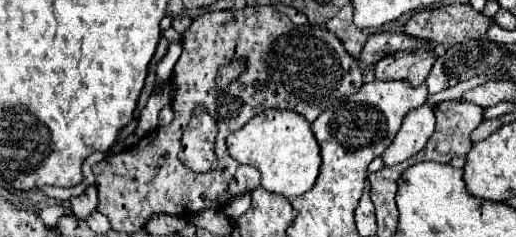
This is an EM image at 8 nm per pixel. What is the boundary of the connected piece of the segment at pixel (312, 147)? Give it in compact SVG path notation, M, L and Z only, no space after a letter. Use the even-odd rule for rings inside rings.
M268 108L260 112L246 126L242 126L242 130L230 134L228 152L234 160L260 170L262 188L290 200L302 196L314 186L322 164L318 140L314 140L314 134L310 132L310 122L304 116L298 116L298 112L278 108Z

